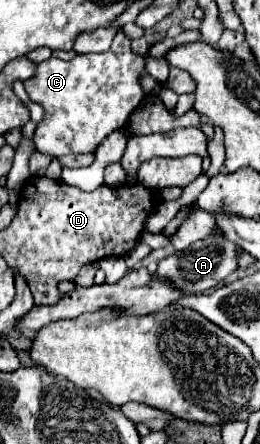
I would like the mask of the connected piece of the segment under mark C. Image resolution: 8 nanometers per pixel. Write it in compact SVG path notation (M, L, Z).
M119 31L109 51L77 55L71 61L61 61L51 57L37 65L35 75L25 81L25 91L33 103L45 109L45 115L33 135L39 153L51 157L69 155L69 153L95 153L95 149L101 145L105 137L109 137L119 129L127 129L131 113L139 109L141 103L149 97L141 85L141 75L145 73L145 59L141 55L135 55L129 43L131 39L123 31Z

